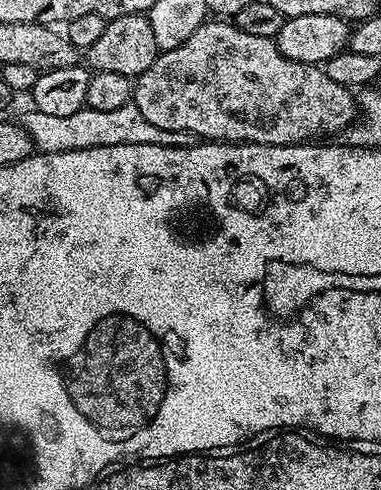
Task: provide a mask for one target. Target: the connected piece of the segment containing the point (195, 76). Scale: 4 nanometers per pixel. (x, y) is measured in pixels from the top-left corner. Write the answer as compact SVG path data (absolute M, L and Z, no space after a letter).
M206 20L204 21L195 32L183 44L172 50L165 50L160 52L159 55L153 60L153 64L149 64L149 68L145 68L145 72L139 75L138 78L134 79L133 82L133 105L141 112L141 116L145 116L145 120L149 120L149 124L153 124L156 128L165 128L169 132L193 132L196 139L199 140L210 140L213 142L230 142L232 144L254 144L256 146L297 146L300 144L311 144L316 140L327 140L332 136L338 136L347 129L348 126L352 125L357 118L357 98L354 93L348 87L337 84L337 80L329 80L326 69L322 65L310 66L304 62L298 62L297 60L289 60L284 54L276 48L272 39L266 38L265 36L252 36L249 32L241 32L241 28L235 26L234 21L231 20Z

